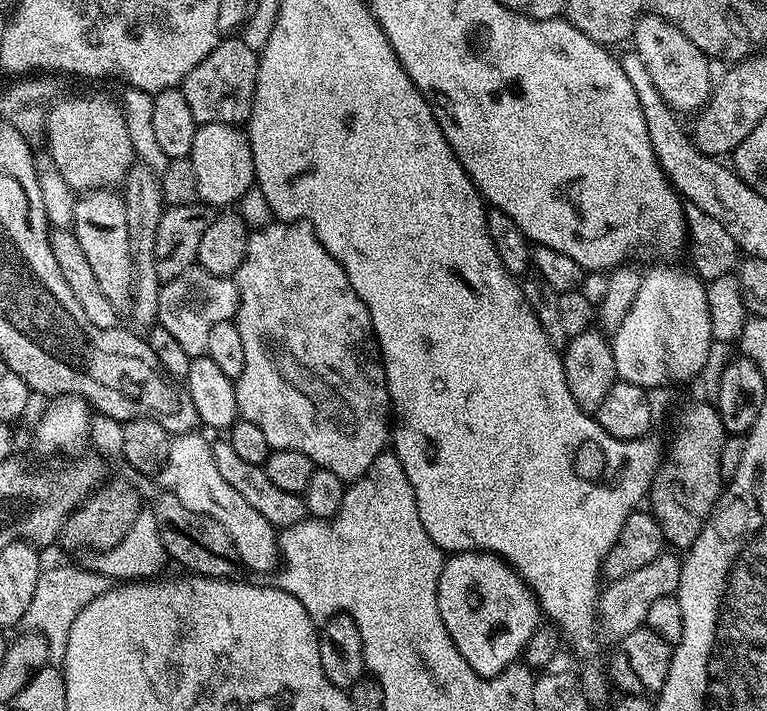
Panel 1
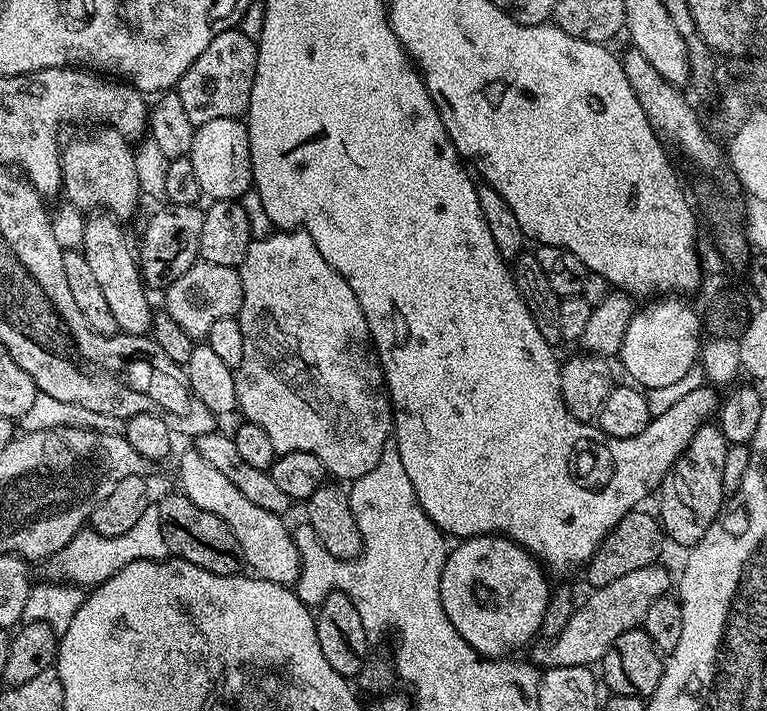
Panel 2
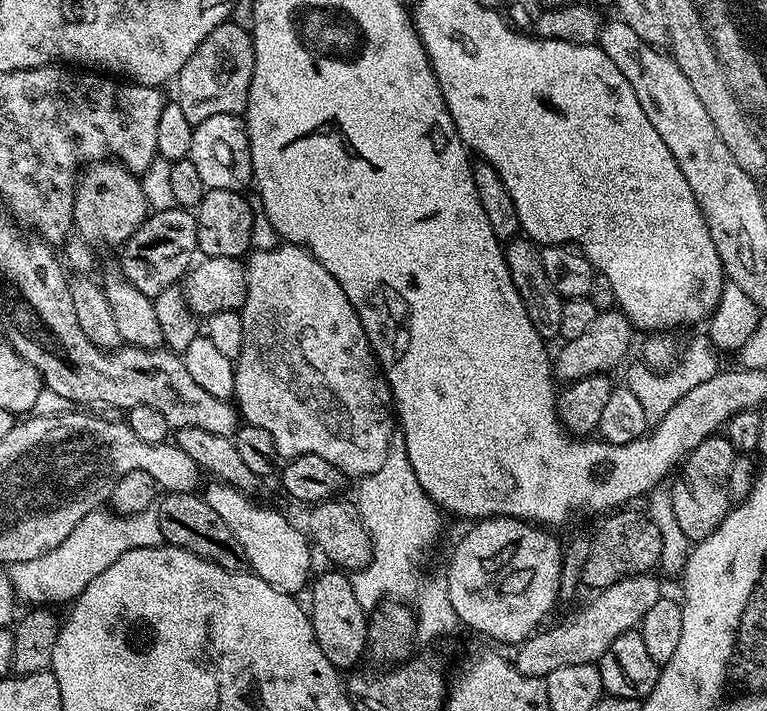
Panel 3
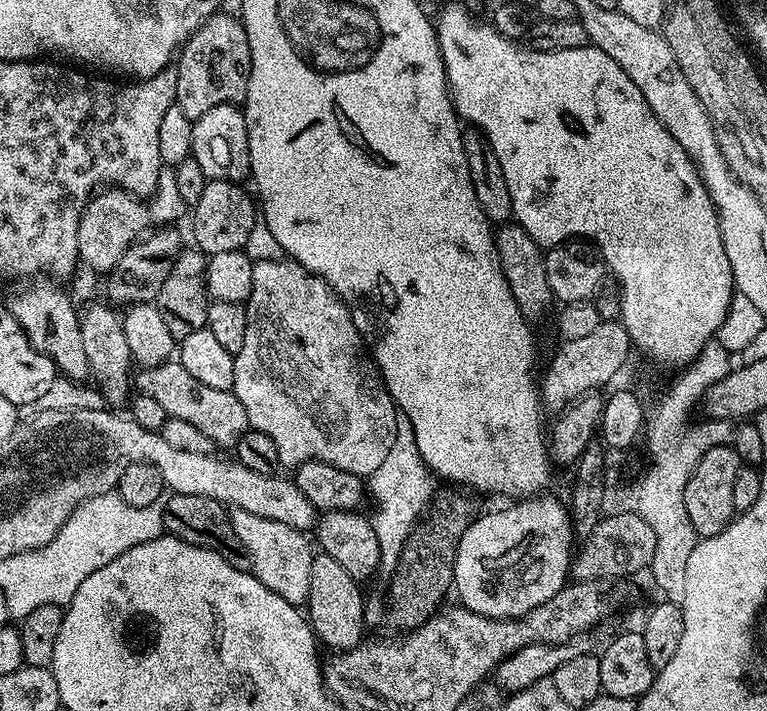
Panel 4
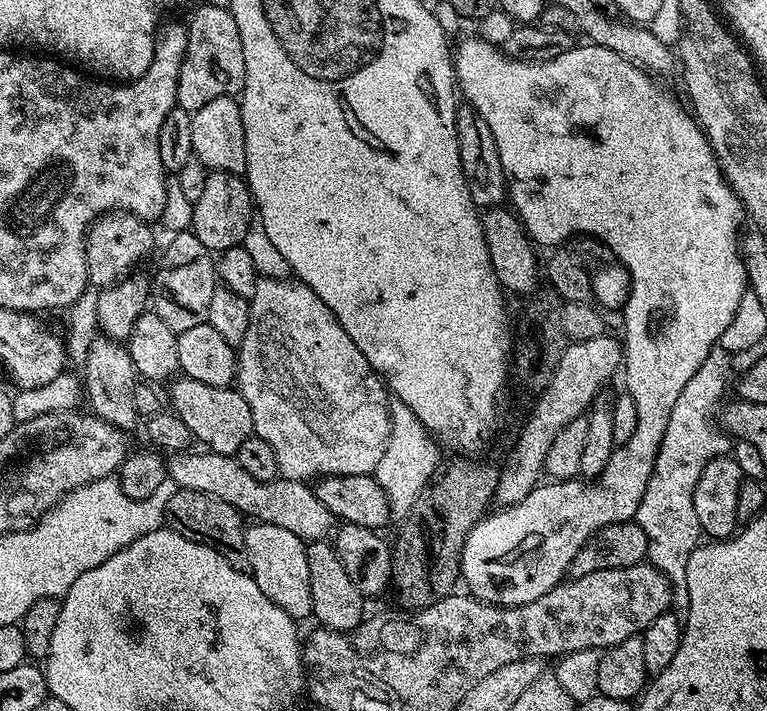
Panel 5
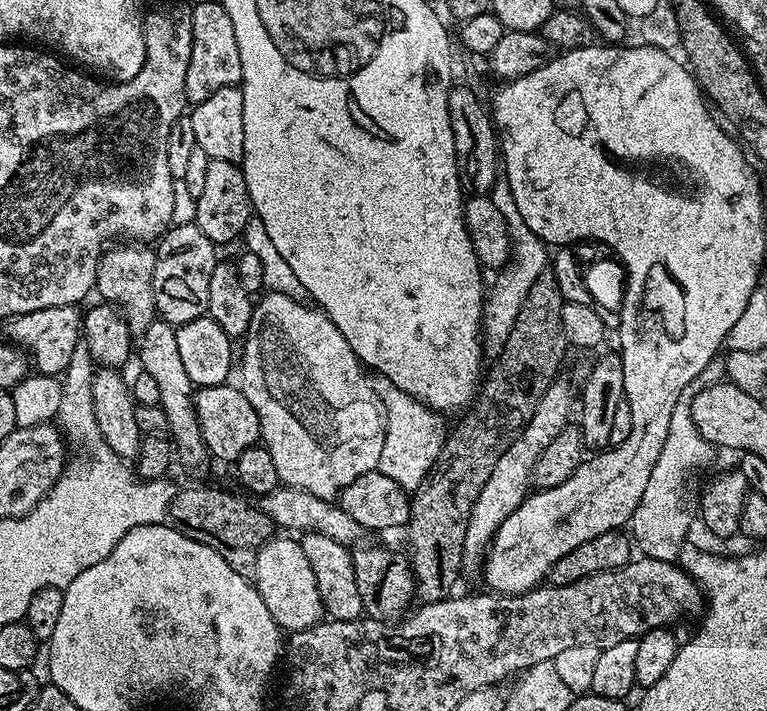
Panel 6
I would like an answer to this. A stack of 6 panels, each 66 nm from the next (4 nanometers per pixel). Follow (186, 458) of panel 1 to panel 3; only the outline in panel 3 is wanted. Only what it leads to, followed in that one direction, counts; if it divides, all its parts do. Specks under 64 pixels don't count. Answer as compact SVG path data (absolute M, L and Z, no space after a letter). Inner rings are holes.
M212 482L212 485L206 488L202 492L205 502L214 509L218 518L222 518L222 522L226 522L226 526L230 526L230 531L233 532L234 538L238 538L246 554L248 568L254 575L262 578L262 582L274 586L274 590L289 594L300 594L303 588L305 591L313 575L314 548L309 537L301 529L300 533L278 509L262 508L254 504L249 495L239 492L230 484Z

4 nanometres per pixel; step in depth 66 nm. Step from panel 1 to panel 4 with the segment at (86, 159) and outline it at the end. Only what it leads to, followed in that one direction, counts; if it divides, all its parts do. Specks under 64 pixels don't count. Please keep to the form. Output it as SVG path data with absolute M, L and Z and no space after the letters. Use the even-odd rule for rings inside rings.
M111 186L97 191L84 207L78 222L80 264L97 274L107 274L126 254L126 250L149 231L148 205L141 197L131 196L121 188Z

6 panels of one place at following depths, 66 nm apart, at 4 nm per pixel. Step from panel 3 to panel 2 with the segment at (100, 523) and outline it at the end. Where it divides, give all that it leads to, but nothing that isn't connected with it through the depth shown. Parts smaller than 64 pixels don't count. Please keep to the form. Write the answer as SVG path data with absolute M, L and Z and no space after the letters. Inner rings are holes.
M150 506L126 534L103 536L91 530L81 530L61 552L47 561L46 567L52 571L51 579L56 582L67 582L85 590L91 590L96 585L106 582L122 566L130 566L130 562L139 560L166 560L170 553L166 546L166 538L162 538L162 522L159 507Z

